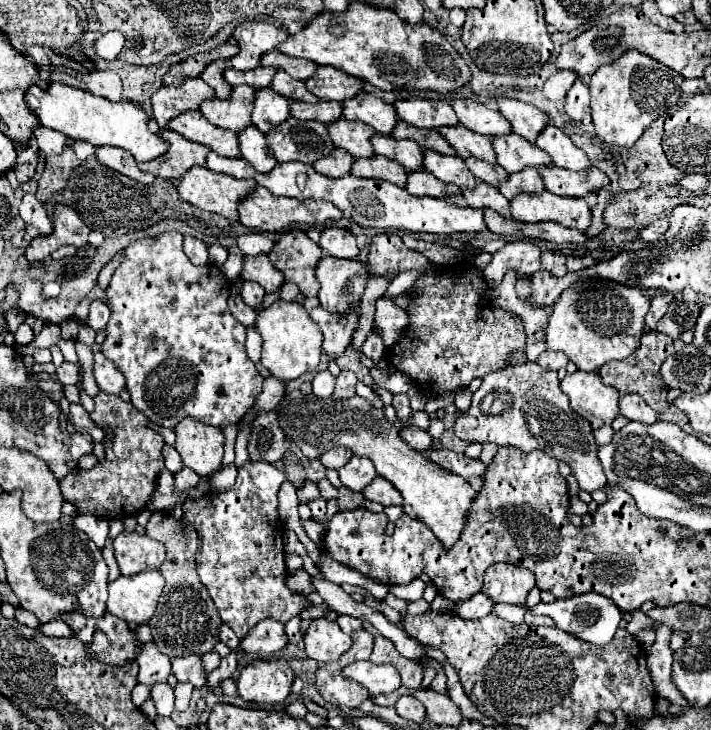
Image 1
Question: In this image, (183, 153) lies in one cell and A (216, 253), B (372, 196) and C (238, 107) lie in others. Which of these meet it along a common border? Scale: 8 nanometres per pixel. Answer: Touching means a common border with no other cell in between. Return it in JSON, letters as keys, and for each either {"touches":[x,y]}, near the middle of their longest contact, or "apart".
{"A":"apart","B":{"touches":[206,157]},"C":"apart"}

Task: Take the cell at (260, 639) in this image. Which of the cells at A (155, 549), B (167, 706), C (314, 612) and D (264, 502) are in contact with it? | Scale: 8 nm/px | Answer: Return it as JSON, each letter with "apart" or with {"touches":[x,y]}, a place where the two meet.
{"A":"apart","B":"apart","C":"apart","D":{"touches":[260,620]}}

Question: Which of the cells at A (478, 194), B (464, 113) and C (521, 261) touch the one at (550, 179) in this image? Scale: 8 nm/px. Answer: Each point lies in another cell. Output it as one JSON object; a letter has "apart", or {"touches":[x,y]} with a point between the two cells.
{"A":"apart","B":"apart","C":"apart"}

